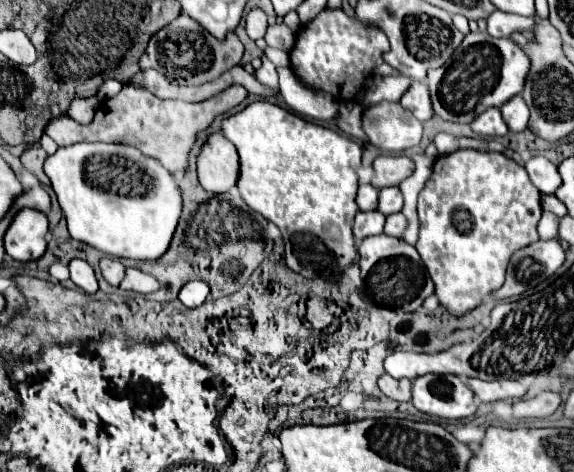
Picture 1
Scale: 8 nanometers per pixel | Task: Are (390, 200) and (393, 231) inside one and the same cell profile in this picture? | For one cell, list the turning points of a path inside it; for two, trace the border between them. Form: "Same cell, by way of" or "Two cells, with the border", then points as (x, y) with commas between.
Two cells, with the border (386, 216), (402, 212)

